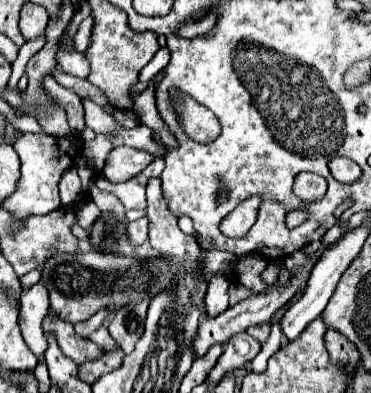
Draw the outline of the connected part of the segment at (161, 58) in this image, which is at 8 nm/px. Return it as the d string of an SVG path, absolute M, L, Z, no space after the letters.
M159 48L159 52L149 60L149 64L141 70L139 80L141 82L149 82L157 72L163 70L163 66L169 62L169 50L167 48Z

